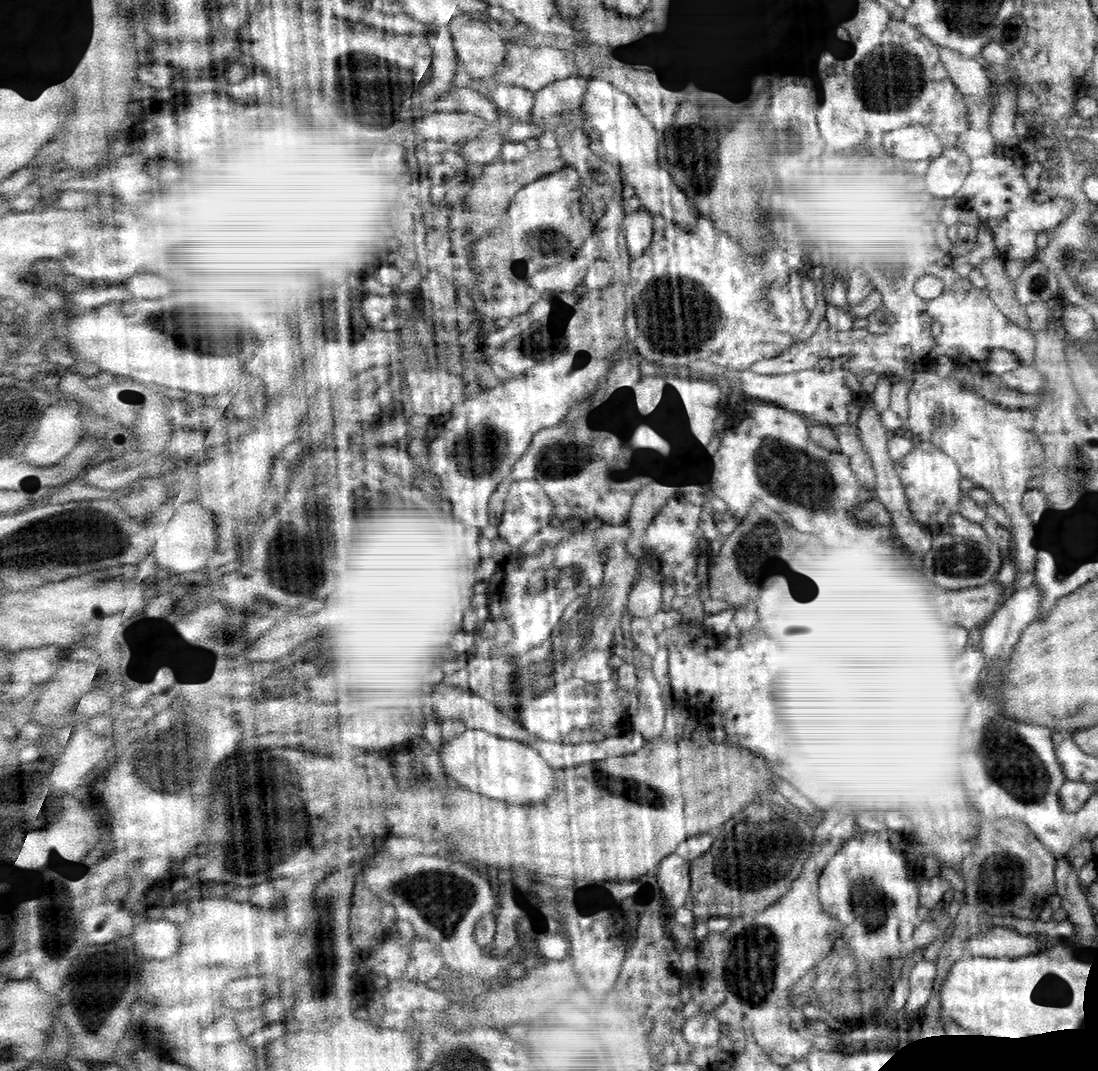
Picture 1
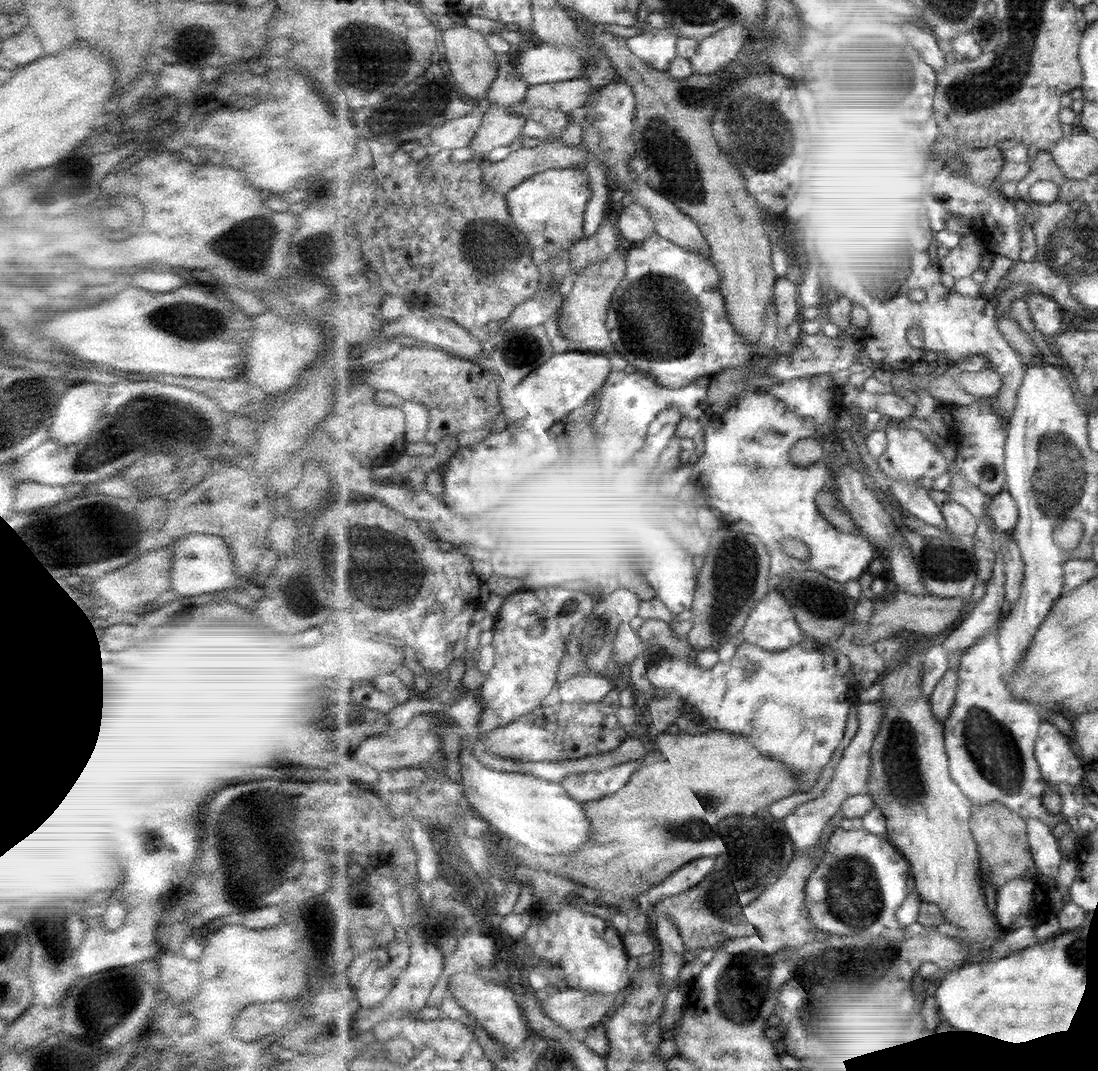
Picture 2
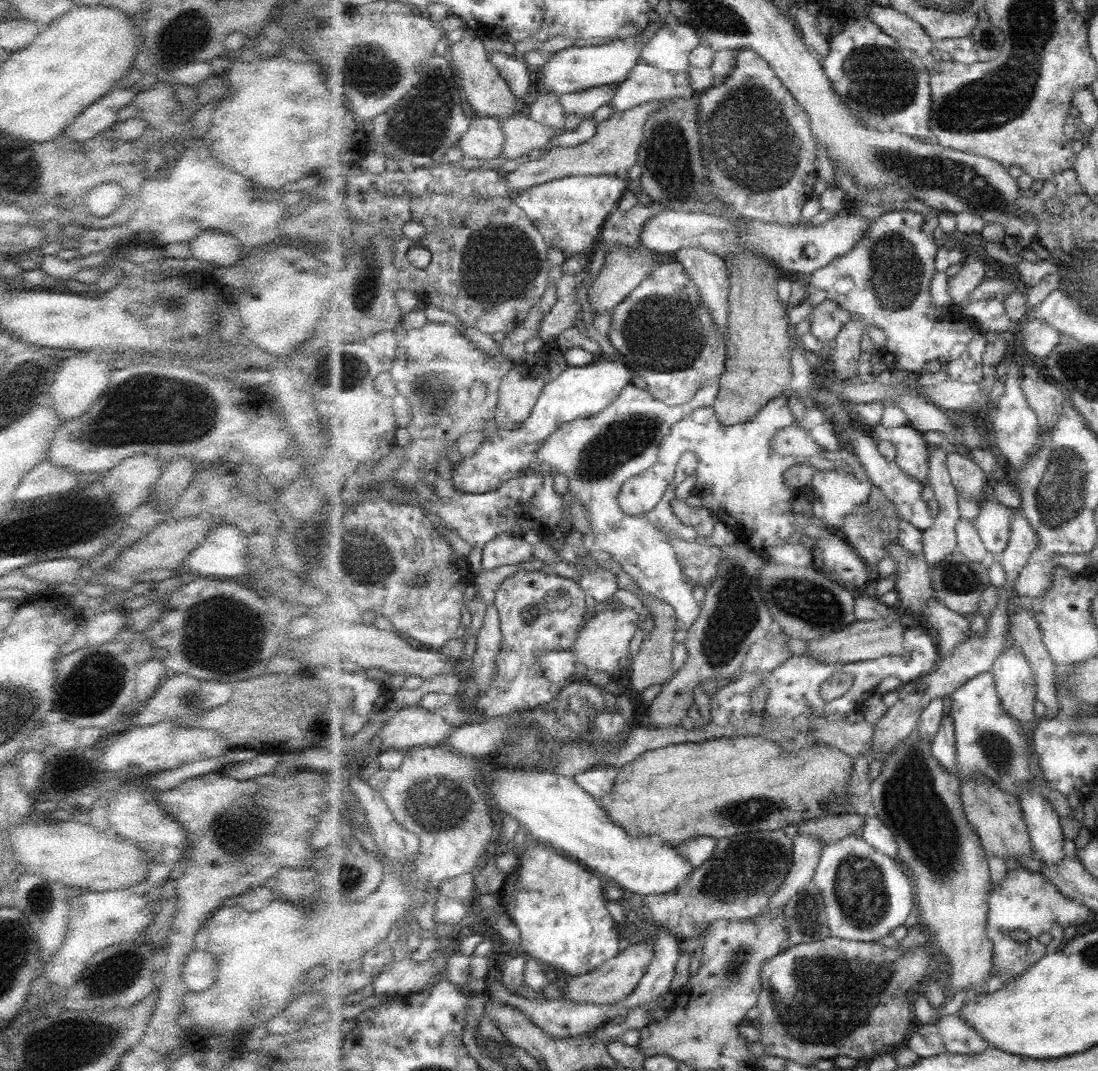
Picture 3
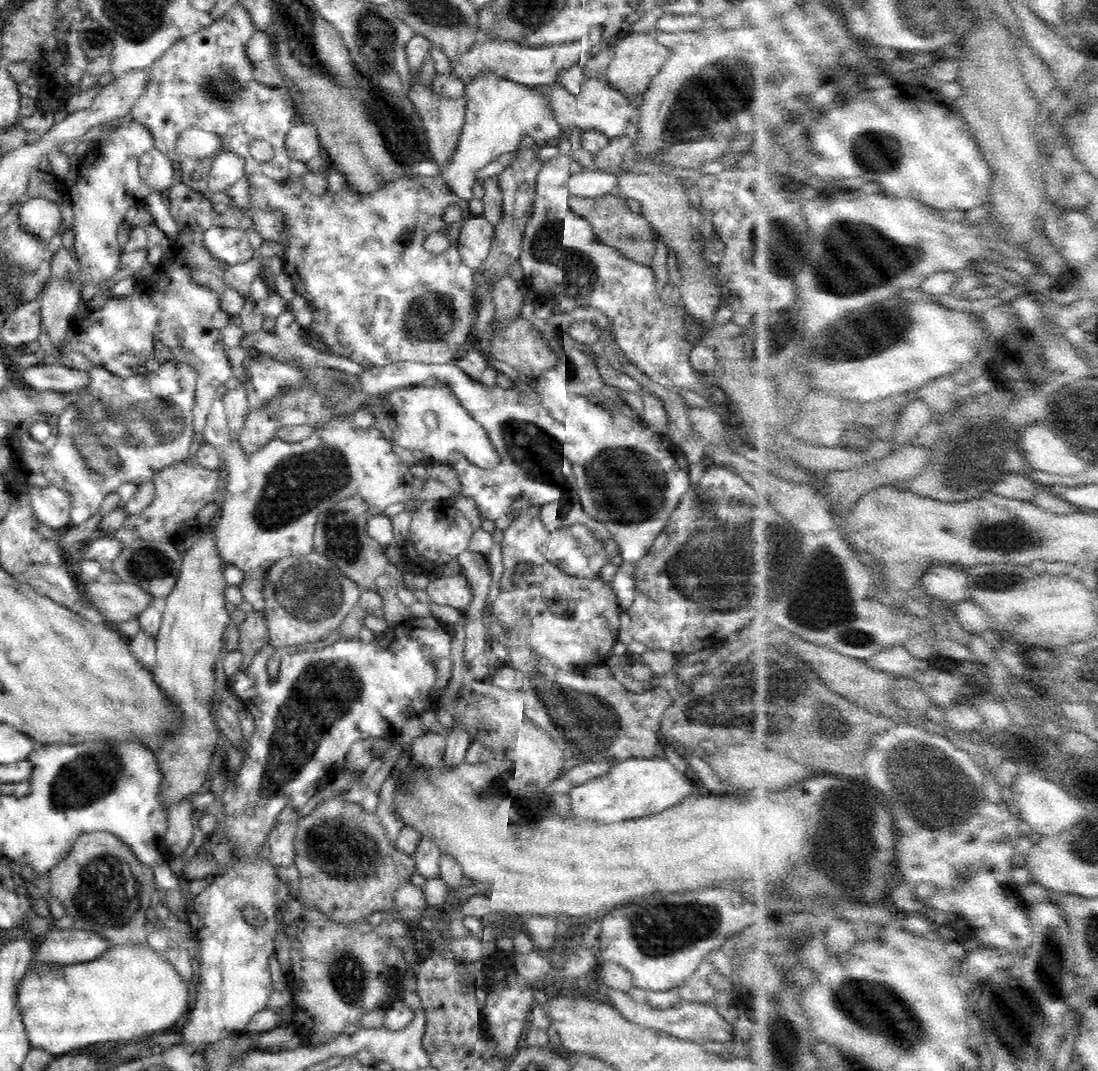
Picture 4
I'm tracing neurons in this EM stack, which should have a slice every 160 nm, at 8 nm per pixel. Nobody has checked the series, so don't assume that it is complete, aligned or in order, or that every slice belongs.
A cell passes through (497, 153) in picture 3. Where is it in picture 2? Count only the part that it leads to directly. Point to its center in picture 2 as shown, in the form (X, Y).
(457, 134)

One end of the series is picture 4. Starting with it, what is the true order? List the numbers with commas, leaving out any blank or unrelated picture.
4, 1, 2, 3

